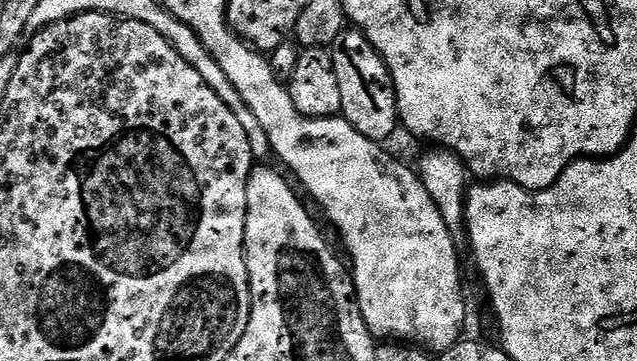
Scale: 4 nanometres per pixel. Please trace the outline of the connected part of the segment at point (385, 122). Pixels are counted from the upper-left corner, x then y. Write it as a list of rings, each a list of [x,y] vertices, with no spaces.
[[[345,29],[338,41],[330,48],[334,61],[334,73],[338,76],[338,86],[342,92],[342,109],[340,115],[362,137],[381,145],[387,144],[387,139],[398,131],[398,116],[396,113],[396,87],[392,84],[392,74],[388,71],[386,61],[370,45],[363,31]]]

